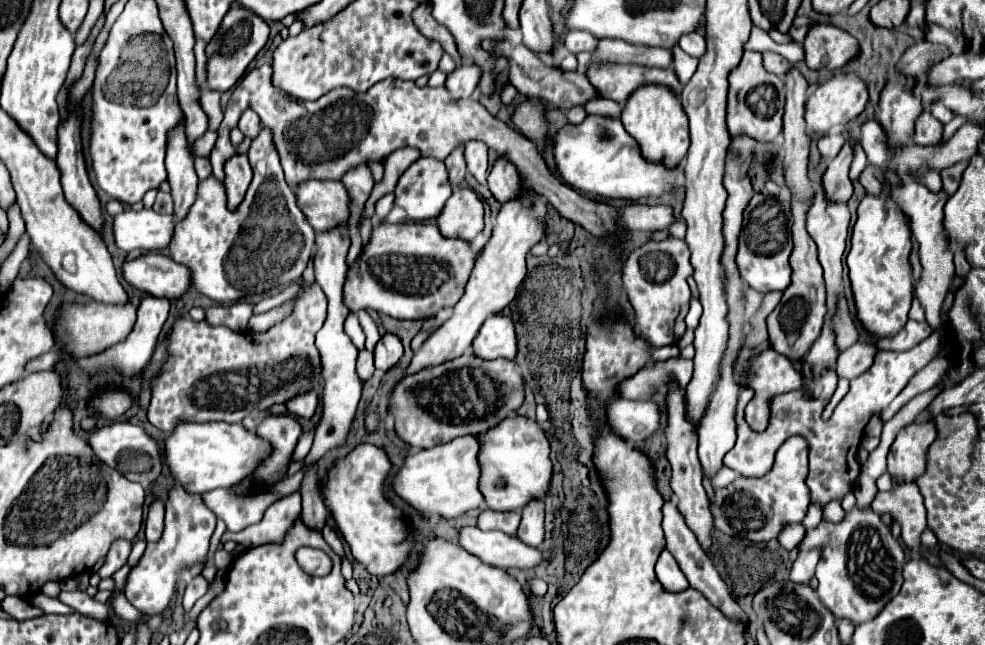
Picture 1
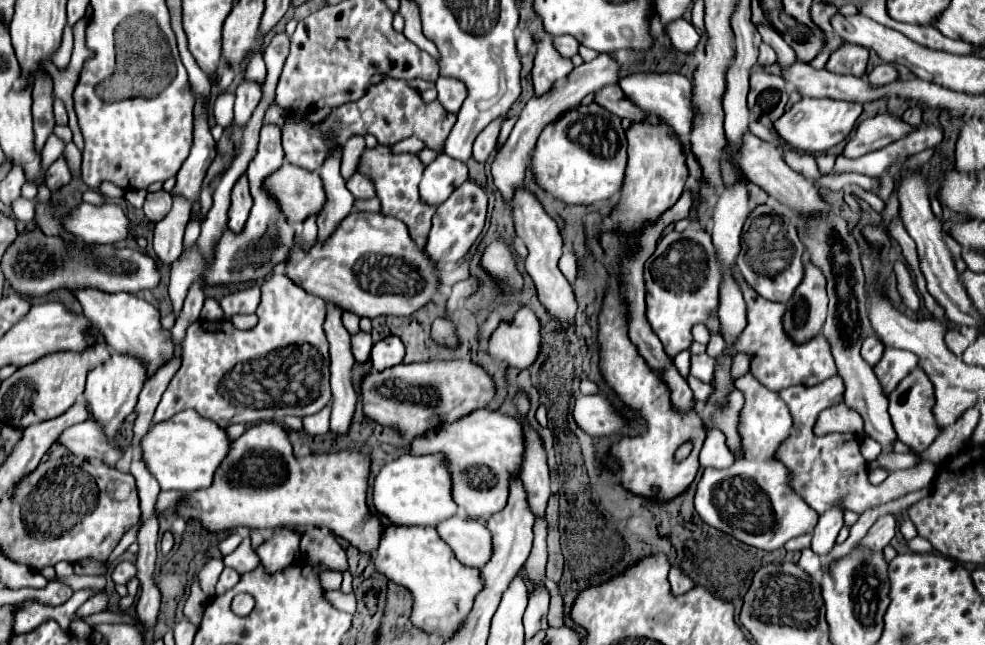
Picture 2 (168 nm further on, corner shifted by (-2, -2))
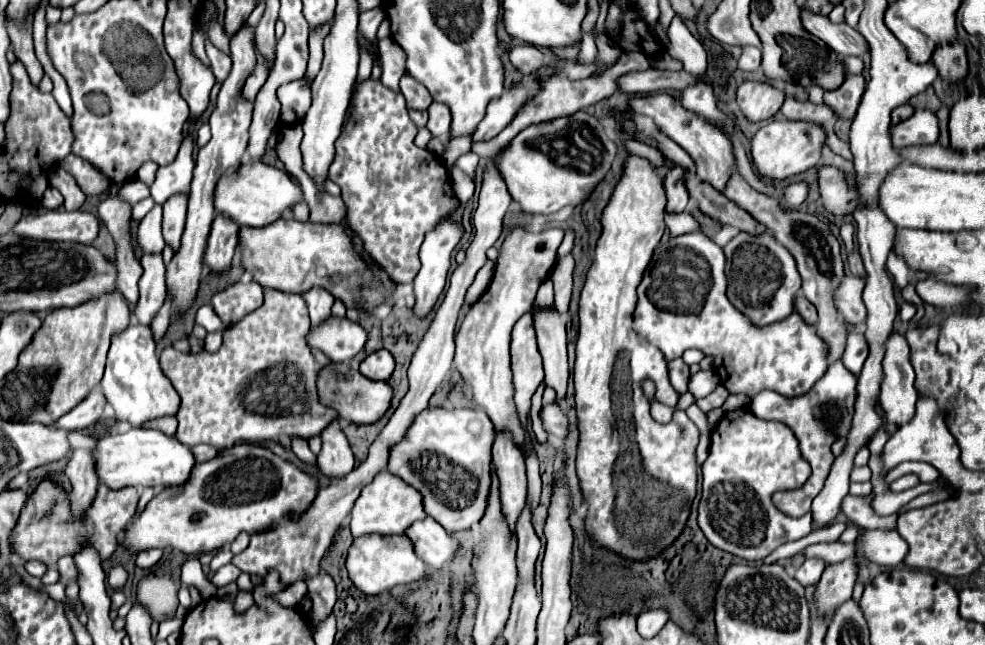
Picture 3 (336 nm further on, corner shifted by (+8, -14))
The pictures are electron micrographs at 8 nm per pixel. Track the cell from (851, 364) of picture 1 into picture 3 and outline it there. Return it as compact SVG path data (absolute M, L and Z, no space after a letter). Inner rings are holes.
M851 331L849 333L849 339L847 339L847 345L845 345L845 353L841 357L841 363L853 371L855 375L861 373L863 369L863 363L869 355L869 345L867 345L867 339L863 337L863 333L855 333Z

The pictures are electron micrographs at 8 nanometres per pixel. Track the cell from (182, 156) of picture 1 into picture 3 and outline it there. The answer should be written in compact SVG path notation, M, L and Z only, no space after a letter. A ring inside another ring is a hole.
M143 255L143 277L139 281L139 303L135 309L135 317L141 325L151 325L153 317L165 303L165 263L161 255Z

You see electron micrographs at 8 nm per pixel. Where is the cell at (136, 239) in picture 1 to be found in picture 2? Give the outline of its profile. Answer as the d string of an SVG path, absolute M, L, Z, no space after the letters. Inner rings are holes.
M81 203L69 217L63 219L63 225L87 243L99 245L115 245L133 235L133 223L115 203L105 203L101 207Z

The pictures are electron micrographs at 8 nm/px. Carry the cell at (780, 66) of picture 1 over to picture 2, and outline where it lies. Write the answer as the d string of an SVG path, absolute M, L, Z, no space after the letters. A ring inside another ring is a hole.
M761 43L761 47L759 47L759 65L761 65L761 67L769 67L769 65L775 63L775 61L777 61L775 51L773 51L769 45Z

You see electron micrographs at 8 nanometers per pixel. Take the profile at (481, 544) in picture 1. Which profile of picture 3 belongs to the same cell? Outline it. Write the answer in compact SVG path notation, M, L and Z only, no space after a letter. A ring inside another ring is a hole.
M431 517L413 523L405 535L411 539L417 557L421 557L433 569L447 567L457 553L457 541Z

